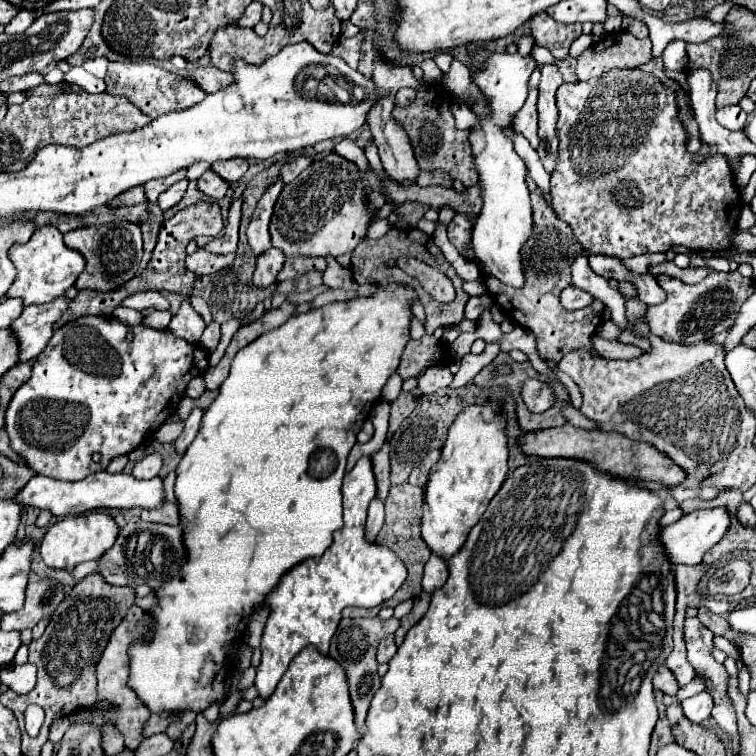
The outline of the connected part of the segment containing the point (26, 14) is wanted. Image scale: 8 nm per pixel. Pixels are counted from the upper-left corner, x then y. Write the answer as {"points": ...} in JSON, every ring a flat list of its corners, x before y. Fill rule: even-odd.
{"points":[[21,10,21,12,7,24,5,32,9,32,9,34,21,34,33,20,35,20,35,12,31,12,31,10]]}

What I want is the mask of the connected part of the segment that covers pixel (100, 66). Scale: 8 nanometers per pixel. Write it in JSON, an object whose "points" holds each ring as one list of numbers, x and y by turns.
{"points":[[101,56,101,58,89,58,89,60,85,60,81,66,83,66,87,72,91,72,93,76,103,78,105,72,107,72,107,58,105,58,105,56]]}

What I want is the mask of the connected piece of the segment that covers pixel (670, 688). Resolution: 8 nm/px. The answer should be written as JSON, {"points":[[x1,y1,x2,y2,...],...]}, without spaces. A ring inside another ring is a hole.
{"points":[[661,666,653,678,653,686,657,690,661,690,663,694,669,694,669,696,677,696,679,692,679,684,675,680,675,676,669,672,667,666]]}

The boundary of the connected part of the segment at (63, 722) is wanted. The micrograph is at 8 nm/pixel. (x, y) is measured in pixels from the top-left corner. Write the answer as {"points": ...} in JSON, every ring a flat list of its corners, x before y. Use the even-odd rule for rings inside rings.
{"points":[[61,718,61,720,55,720,55,722,51,724,51,734,49,734,48,739,51,740,53,744,61,742,61,738,63,738,63,735,69,726,69,718]]}

